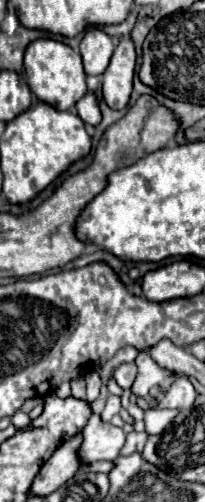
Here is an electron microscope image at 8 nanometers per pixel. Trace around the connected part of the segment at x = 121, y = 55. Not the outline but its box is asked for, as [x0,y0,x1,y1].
[102,38,136,108]

